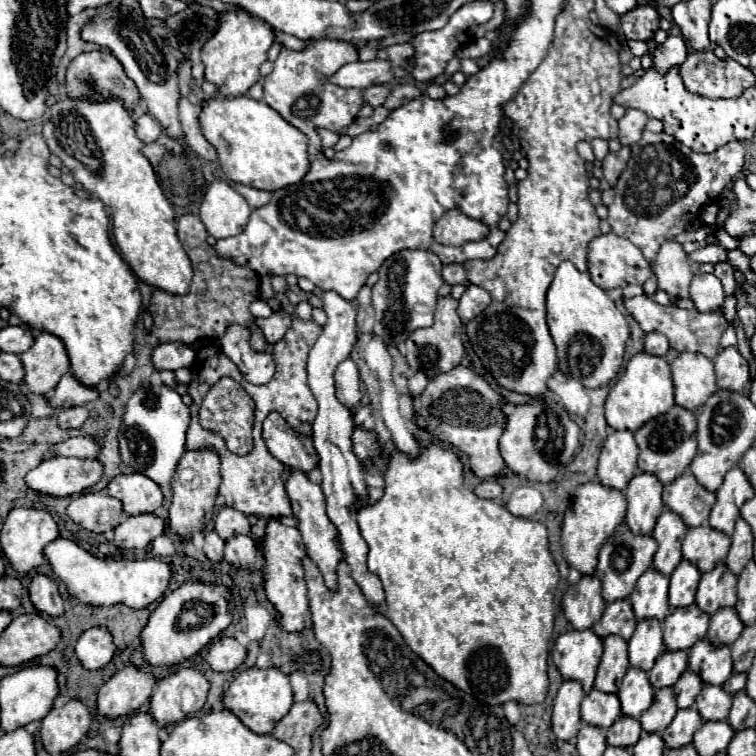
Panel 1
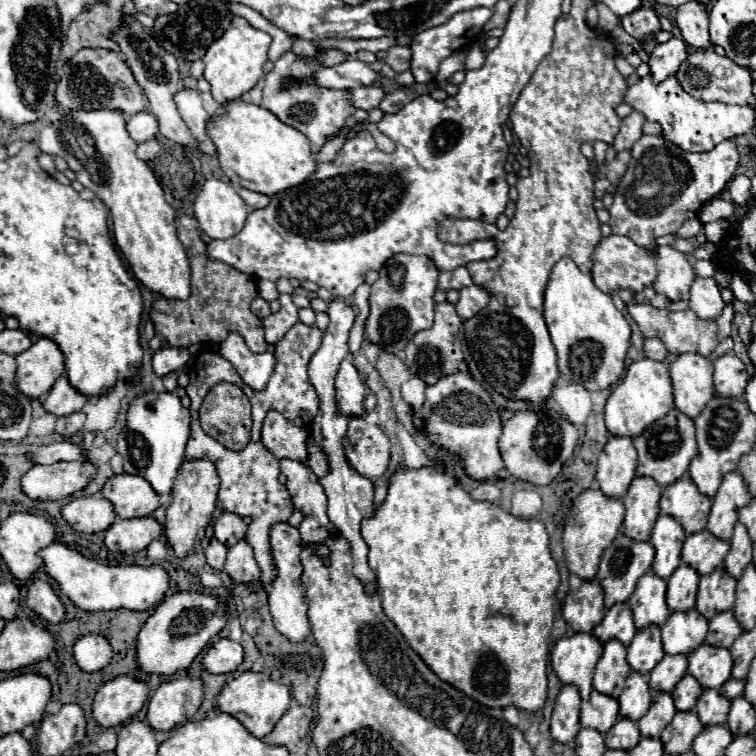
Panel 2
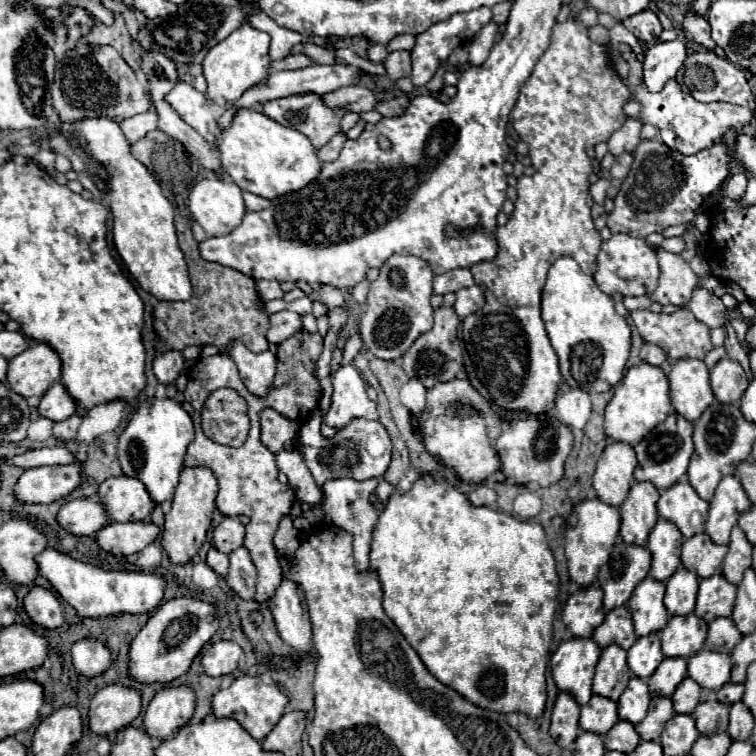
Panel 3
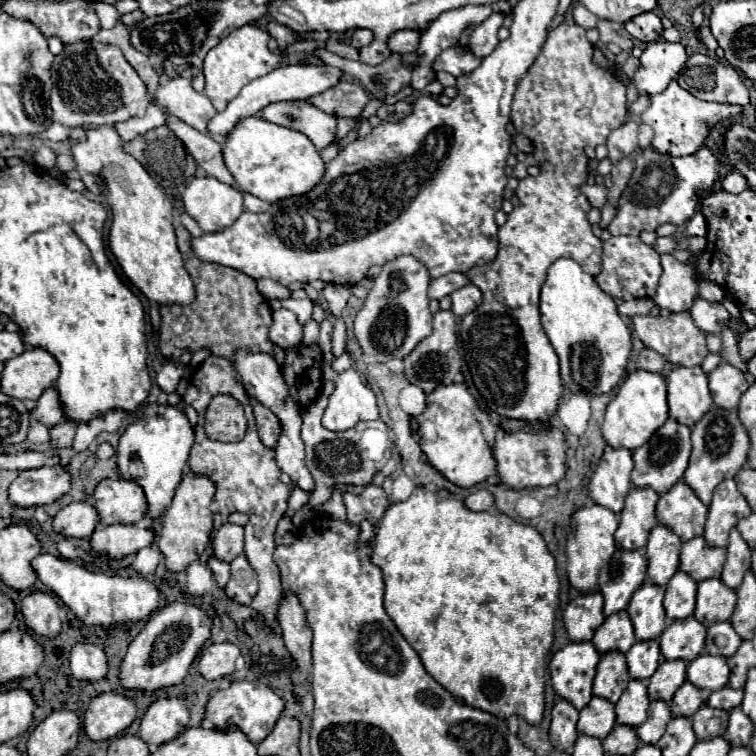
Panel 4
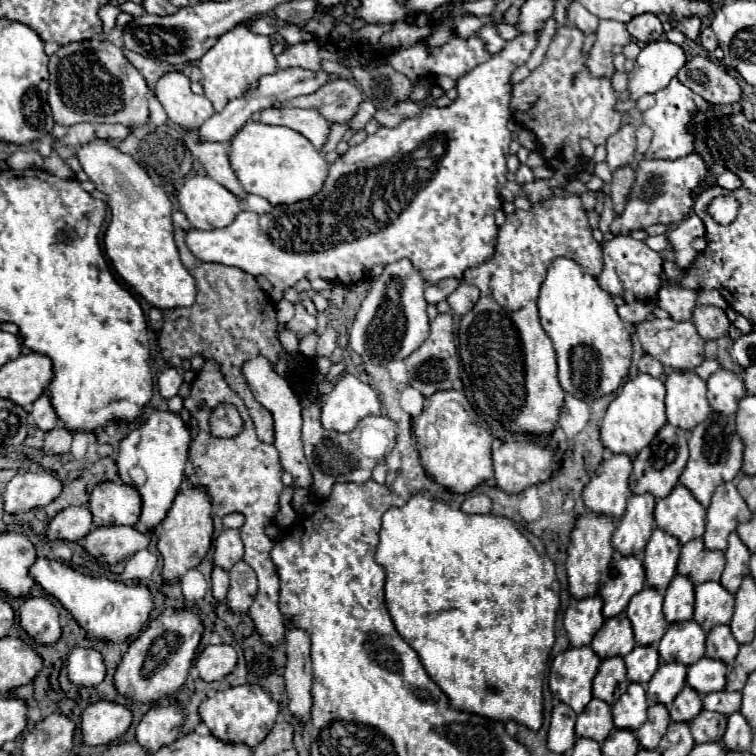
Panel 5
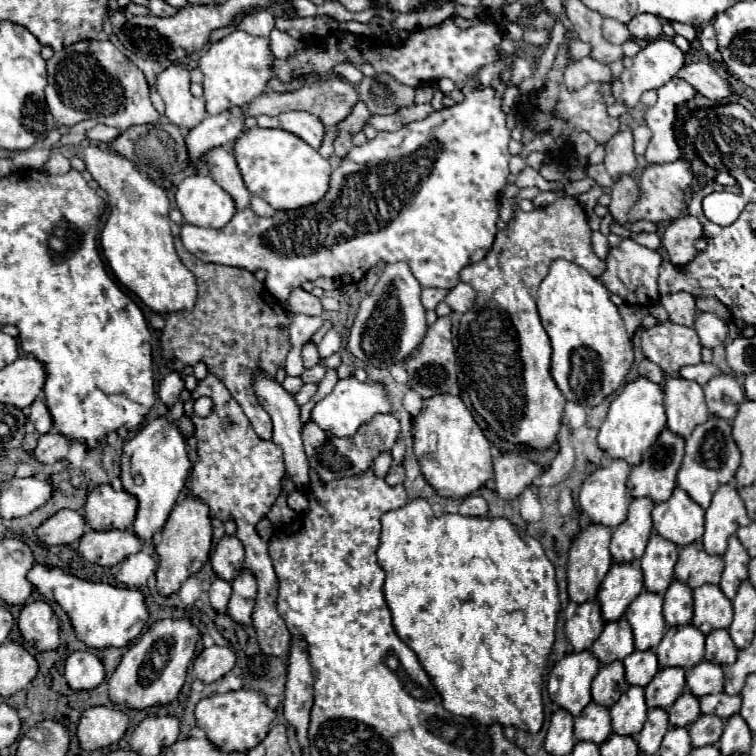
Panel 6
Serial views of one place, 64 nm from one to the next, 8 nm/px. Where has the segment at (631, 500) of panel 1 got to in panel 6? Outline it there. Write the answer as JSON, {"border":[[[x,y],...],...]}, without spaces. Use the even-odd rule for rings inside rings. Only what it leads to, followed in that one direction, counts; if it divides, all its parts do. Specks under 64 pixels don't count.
{"border":[[[648,498],[632,500],[628,518],[612,532],[610,554],[618,564],[638,562],[642,558],[648,538],[652,534],[652,508],[654,502]]]}

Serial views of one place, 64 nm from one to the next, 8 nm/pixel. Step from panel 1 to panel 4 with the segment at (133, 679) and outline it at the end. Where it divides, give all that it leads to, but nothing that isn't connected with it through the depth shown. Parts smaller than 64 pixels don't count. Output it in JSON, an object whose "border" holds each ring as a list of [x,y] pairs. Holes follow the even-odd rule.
{"border":[[[106,692],[96,696],[84,712],[84,732],[90,740],[110,740],[120,736],[136,718],[136,704],[132,698]]]}

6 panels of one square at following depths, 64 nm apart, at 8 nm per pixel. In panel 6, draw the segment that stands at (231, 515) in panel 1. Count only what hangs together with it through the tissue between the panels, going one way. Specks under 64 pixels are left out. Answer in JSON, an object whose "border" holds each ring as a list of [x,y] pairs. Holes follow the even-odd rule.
{"border":[[[224,536],[214,548],[210,564],[218,578],[232,582],[244,568],[244,546],[236,536]]]}

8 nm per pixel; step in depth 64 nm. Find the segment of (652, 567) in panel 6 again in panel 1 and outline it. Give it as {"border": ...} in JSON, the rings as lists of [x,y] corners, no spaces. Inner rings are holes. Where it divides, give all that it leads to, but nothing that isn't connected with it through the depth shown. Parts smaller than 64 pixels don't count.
{"border":[[[664,510],[654,526],[654,540],[658,544],[656,556],[654,556],[654,568],[664,574],[670,576],[674,572],[674,568],[680,564],[682,560],[682,540],[684,540],[686,528],[684,524],[680,524],[680,516],[672,516],[672,512]]]}

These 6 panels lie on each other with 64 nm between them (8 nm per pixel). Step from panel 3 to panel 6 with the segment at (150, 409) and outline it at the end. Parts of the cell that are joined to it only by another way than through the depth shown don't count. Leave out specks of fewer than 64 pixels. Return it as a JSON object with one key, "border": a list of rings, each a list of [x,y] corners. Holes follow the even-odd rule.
{"border":[[[156,418],[148,422],[132,440],[124,444],[124,452],[120,460],[120,480],[124,490],[138,500],[132,532],[140,540],[144,542],[152,540],[154,534],[162,530],[170,510],[174,508],[182,488],[186,486],[190,470],[192,470],[192,462],[188,458],[184,438],[178,426],[168,422],[166,418]],[[136,476],[142,476],[142,484],[134,482]]]}

